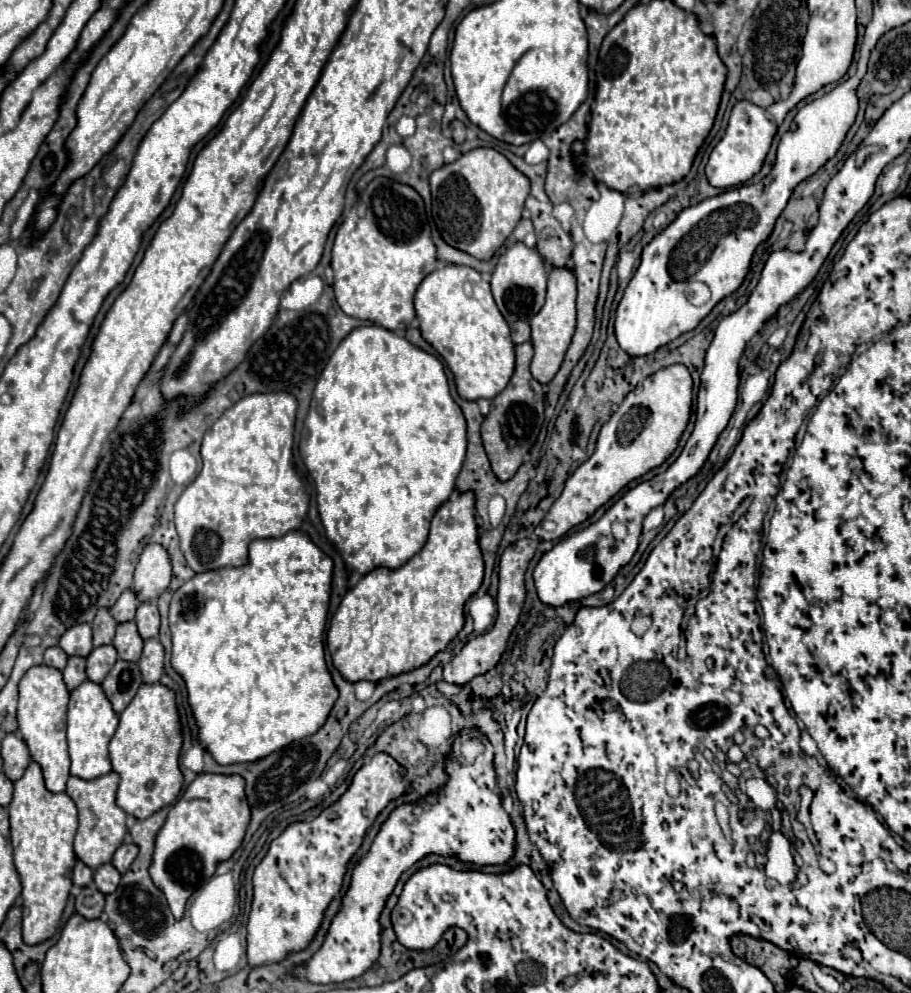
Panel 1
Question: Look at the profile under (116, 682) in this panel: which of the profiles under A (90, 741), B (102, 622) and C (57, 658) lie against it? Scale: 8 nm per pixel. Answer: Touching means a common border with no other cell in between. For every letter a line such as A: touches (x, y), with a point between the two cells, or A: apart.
A: touches (108, 699)
B: apart
C: apart

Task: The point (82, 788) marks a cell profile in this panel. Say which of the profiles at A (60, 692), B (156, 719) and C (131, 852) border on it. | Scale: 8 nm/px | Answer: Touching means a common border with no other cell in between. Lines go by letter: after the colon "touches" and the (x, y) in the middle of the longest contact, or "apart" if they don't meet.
A: touches (67, 782)
B: touches (116, 793)
C: touches (115, 852)

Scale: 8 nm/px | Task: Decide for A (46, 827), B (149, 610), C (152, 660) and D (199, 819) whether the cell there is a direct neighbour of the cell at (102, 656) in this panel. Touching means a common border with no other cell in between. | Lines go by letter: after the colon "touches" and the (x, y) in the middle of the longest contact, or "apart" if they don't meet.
A: apart
B: apart
C: apart
D: apart

